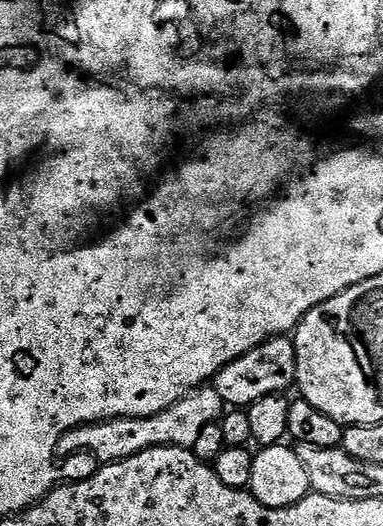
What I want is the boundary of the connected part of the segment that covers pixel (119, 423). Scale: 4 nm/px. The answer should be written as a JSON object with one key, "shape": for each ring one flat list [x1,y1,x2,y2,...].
{"shape":[[211,385,194,390,192,395,178,401,163,412,151,417,119,417,110,418,104,422,94,422,63,434,56,444,56,458,63,459,77,451,93,453,102,464,113,464,128,458,125,449,131,449,131,454,141,453,145,449,162,444,180,444,196,446,205,425,218,422,225,413,225,404,217,389]]}

